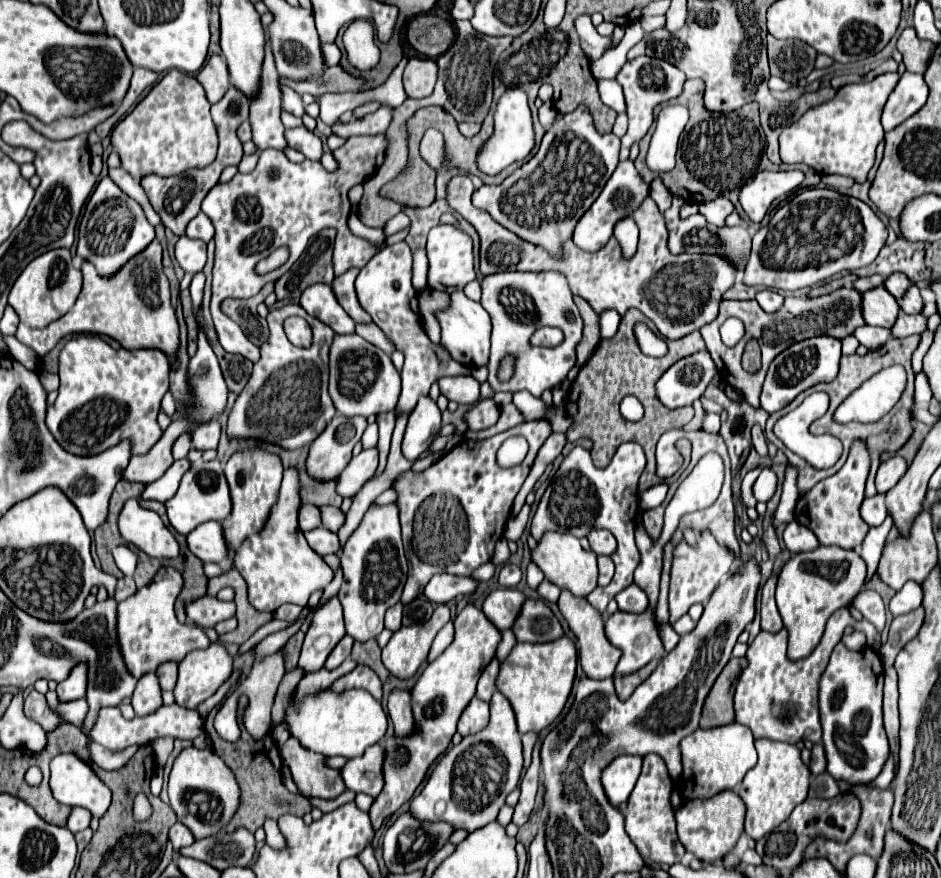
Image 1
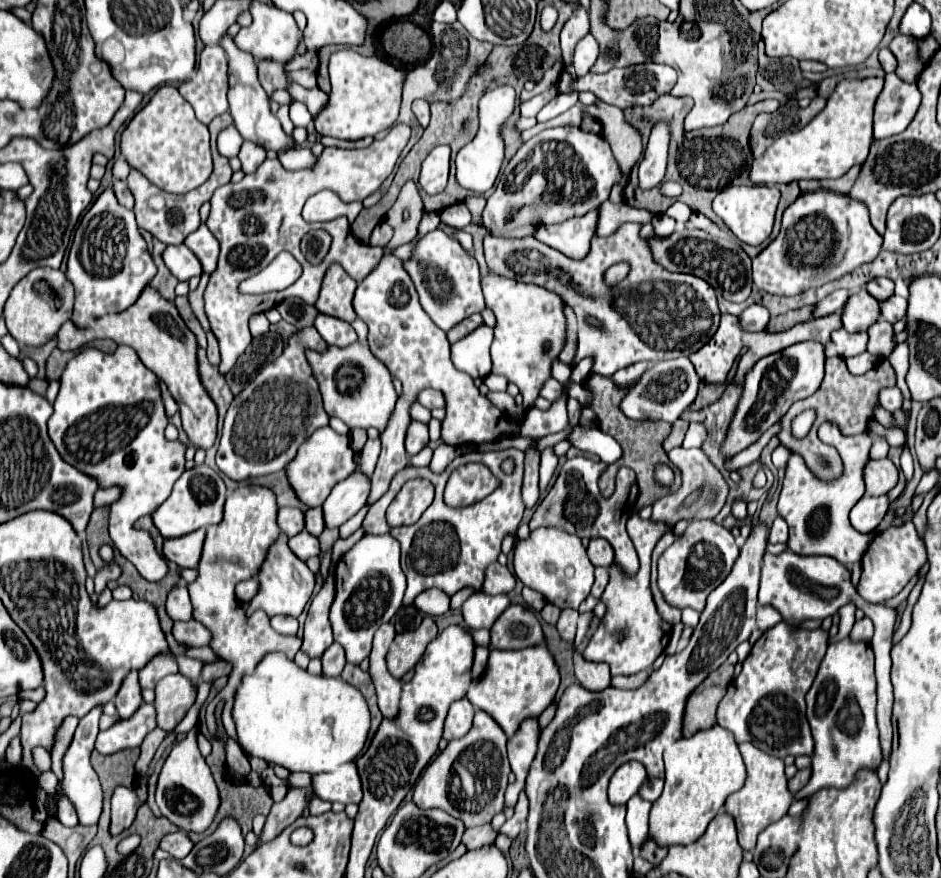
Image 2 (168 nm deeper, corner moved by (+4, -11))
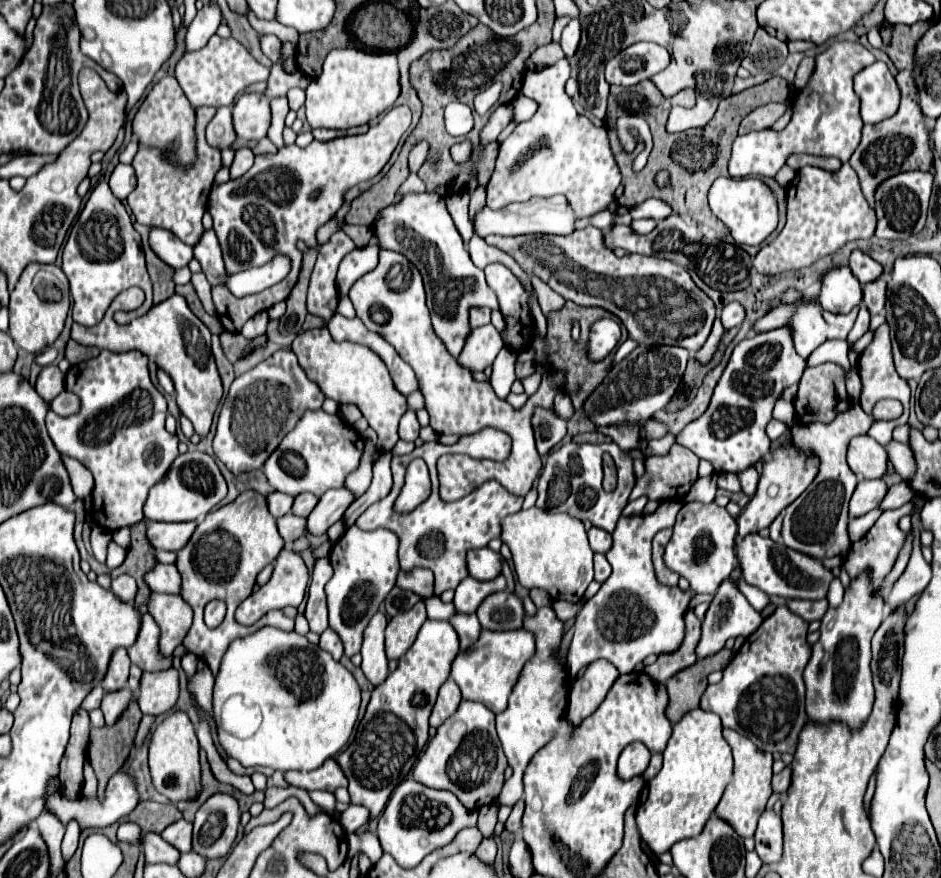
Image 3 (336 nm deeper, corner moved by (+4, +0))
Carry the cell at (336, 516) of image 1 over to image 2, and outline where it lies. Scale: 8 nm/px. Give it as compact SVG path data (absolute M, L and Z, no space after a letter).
M321 507L305 511L305 529L315 537L325 529L325 525L323 525L323 509Z

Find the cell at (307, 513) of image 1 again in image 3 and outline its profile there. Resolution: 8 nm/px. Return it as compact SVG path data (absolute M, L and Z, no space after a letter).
M273 492L271 496L267 496L267 504L269 504L269 512L275 516L275 518L281 518L285 514L291 512L293 508L293 498L283 494L283 492Z

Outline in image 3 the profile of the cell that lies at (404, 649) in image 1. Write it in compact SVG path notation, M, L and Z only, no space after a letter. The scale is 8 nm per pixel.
M419 600L411 610L393 616L385 630L385 650L389 660L399 660L415 642L419 628L427 620L425 604Z

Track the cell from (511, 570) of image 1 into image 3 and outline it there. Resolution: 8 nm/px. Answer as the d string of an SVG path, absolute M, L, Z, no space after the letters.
M491 548L471 550L467 554L467 568L477 580L493 580L503 572L503 556Z

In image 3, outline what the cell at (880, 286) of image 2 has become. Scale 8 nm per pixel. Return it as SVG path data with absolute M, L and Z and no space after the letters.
M855 250L851 254L851 262L849 262L851 272L857 276L857 280L861 284L869 284L873 280L877 280L883 274L883 266L879 262L875 262L873 258L869 258L867 254Z

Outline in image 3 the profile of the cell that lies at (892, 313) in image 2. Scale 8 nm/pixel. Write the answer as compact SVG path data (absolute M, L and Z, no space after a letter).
M879 278L867 286L863 286L863 304L869 308L871 314L879 314L885 310L885 300L887 300L887 278Z

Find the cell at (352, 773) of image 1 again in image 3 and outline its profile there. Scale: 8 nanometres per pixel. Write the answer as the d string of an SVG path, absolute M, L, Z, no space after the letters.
M335 758L327 760L327 764L323 764L323 768L315 768L309 772L299 772L299 770L285 772L285 780L291 786L303 788L303 790L335 792L337 788L347 786L347 776Z

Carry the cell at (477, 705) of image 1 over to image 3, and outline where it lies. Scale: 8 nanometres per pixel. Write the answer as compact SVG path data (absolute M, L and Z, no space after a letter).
M449 678L443 688L439 690L439 698L437 698L437 704L433 708L433 714L431 714L431 720L429 724L433 728L441 726L449 716L455 714L455 710L459 708L459 702L461 702L461 692L459 692L459 686Z

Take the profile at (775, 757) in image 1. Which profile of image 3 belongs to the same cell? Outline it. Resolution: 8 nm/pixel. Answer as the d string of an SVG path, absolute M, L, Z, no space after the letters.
M725 728L723 730L725 740L731 744L733 750L733 758L735 758L735 772L731 782L725 788L725 794L721 798L721 802L717 804L715 816L727 820L741 838L751 838L757 830L757 820L763 814L773 788L771 788L771 778L773 778L773 756L769 752L761 752L759 748L755 748L755 744L751 740L747 740L747 736L741 736L735 730Z

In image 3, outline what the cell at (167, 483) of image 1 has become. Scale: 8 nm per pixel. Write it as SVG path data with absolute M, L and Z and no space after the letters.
M101 350L99 356L79 362L69 368L65 376L65 390L73 392L81 400L79 412L71 416L59 416L55 412L47 414L47 430L55 448L71 458L77 458L95 478L93 488L93 520L105 530L119 530L135 524L143 518L143 504L149 490L165 478L169 466L179 456L179 436L165 430L167 402L165 396L155 388L149 376L149 358L139 350L129 352L109 352Z

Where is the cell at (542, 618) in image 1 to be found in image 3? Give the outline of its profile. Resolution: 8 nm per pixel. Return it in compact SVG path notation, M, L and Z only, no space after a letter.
M497 592L491 594L477 612L477 618L485 630L519 630L523 628L523 602L515 592Z

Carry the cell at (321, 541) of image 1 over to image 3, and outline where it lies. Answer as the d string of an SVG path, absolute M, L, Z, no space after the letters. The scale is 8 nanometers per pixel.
M287 514L277 520L277 528L285 544L293 544L297 538L307 534L307 518L299 518L293 514Z

